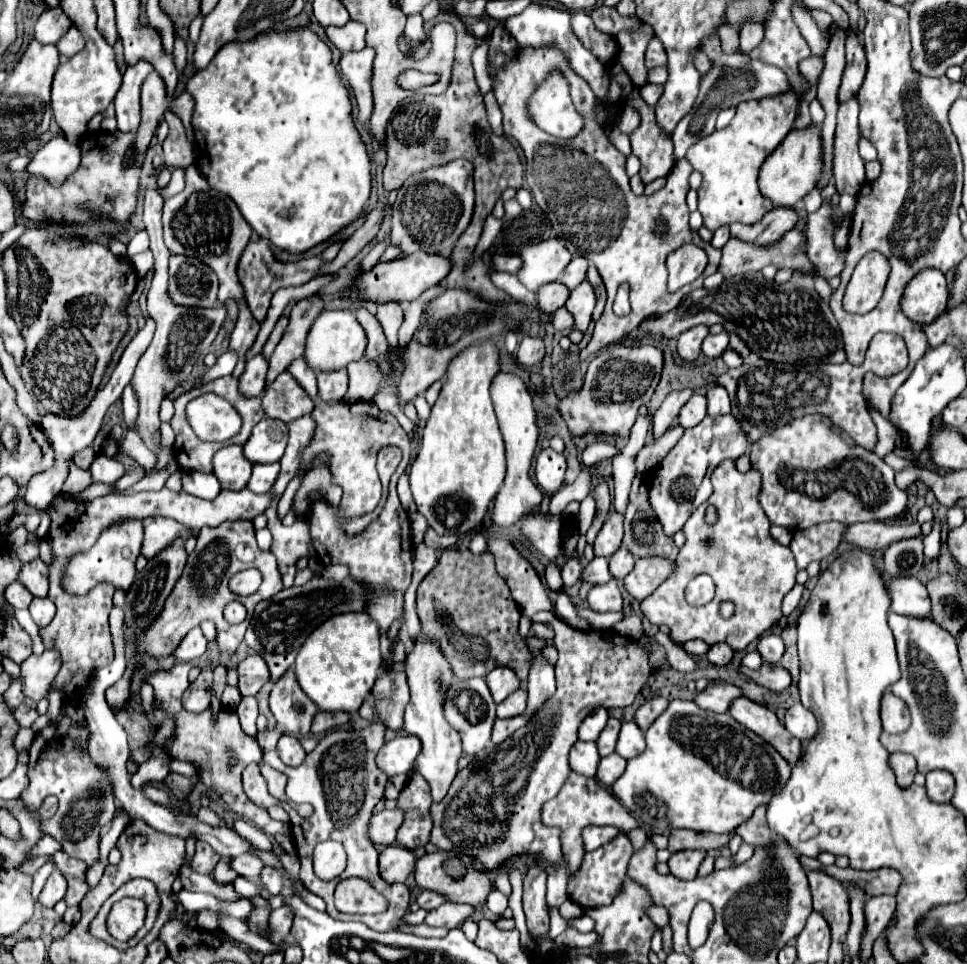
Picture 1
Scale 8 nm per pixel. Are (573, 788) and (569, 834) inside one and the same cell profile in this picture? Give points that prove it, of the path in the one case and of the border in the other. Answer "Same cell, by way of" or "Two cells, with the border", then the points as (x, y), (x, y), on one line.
Same cell, by way of (577, 811)

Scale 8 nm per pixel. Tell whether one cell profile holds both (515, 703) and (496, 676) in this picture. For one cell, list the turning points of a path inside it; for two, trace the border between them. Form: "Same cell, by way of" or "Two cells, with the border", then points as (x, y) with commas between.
Two cells, with the border (497, 705), (500, 704), (500, 702), (503, 702), (506, 698), (508, 698), (510, 694), (513, 694), (516, 690), (518, 690), (518, 688), (520, 688)

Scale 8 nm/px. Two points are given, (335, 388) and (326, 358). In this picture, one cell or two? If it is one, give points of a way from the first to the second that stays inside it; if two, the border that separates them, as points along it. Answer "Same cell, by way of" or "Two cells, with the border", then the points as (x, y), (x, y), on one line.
Two cells, with the border (316, 374), (320, 372), (333, 372), (341, 369), (346, 369)

